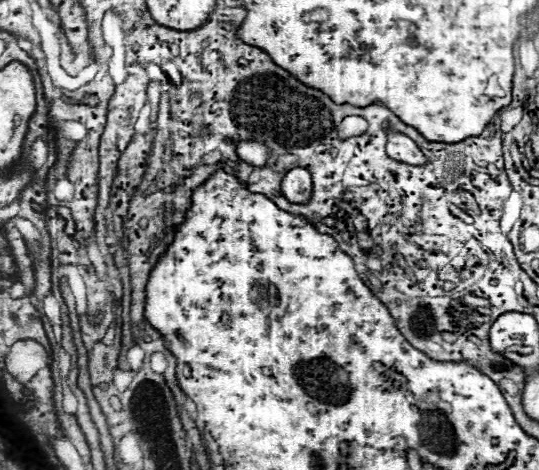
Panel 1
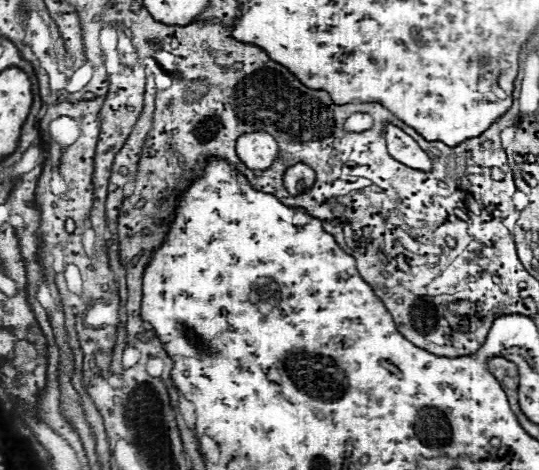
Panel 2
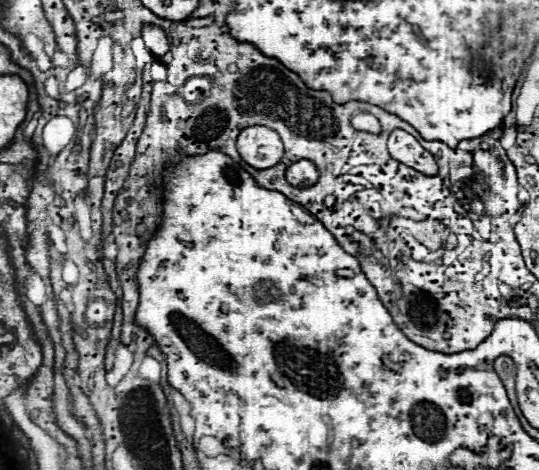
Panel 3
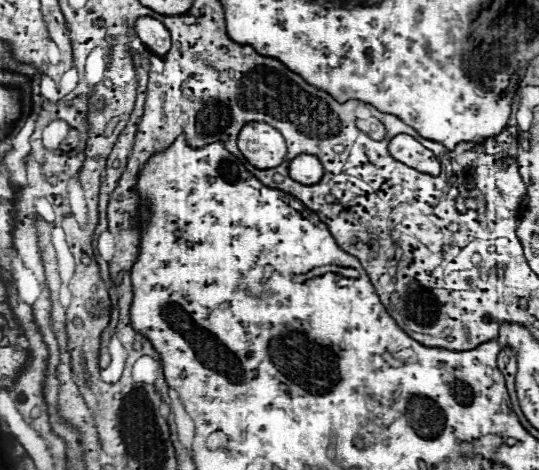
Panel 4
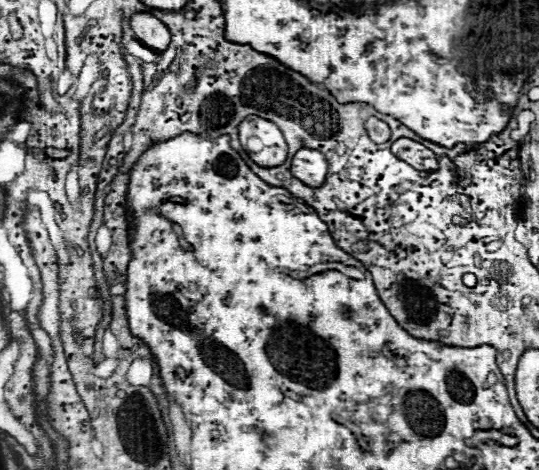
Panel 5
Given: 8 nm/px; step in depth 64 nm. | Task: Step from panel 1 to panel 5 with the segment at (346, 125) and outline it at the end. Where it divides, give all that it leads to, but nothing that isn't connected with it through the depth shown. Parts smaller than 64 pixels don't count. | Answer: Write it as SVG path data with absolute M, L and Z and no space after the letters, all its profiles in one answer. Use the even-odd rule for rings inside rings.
M370 118L366 122L366 132L372 138L372 142L376 142L376 144L384 144L384 142L390 140L390 128L388 128L388 124L384 124L378 118Z

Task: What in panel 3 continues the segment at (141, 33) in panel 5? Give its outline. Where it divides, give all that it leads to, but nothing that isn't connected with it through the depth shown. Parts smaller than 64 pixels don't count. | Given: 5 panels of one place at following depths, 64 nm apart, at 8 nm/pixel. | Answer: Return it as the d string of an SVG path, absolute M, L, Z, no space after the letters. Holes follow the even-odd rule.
M144 24L142 26L142 40L146 42L148 50L154 56L164 56L170 50L170 42L166 38L166 32L156 24Z

